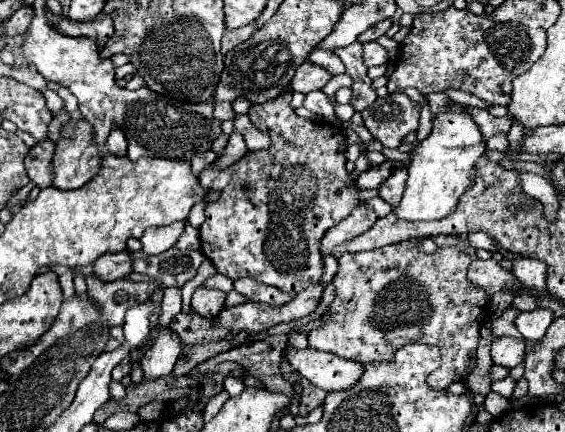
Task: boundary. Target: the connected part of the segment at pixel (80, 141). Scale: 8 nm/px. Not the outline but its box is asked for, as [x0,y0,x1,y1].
[52,120,126,190]

